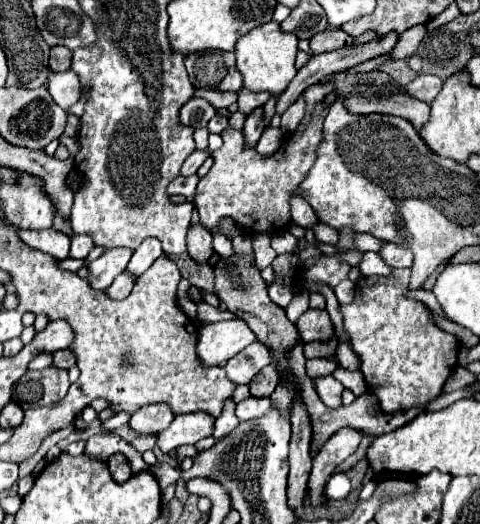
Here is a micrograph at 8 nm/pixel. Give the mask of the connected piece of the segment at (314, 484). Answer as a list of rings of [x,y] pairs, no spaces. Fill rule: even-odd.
[[[345,426],[345,428],[337,430],[317,452],[317,456],[313,458],[313,470],[309,474],[309,484],[307,484],[309,500],[313,506],[319,504],[319,498],[321,498],[327,478],[333,474],[337,464],[341,464],[347,456],[351,456],[357,450],[361,438],[363,438],[363,434],[359,430]]]

